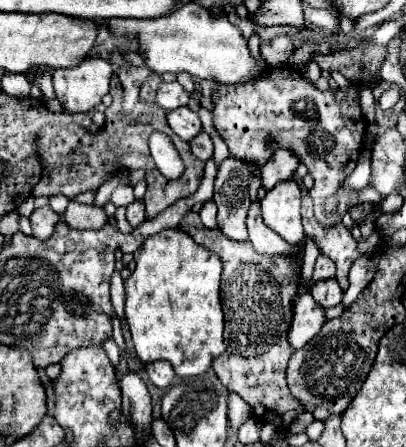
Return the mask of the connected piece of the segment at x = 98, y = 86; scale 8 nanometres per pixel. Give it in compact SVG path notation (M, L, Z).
M86 58L74 68L54 70L54 94L64 114L92 112L108 94L112 66L102 58Z

